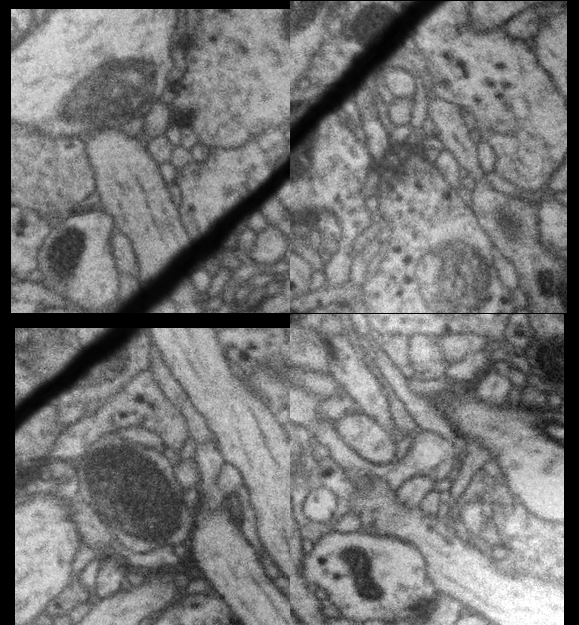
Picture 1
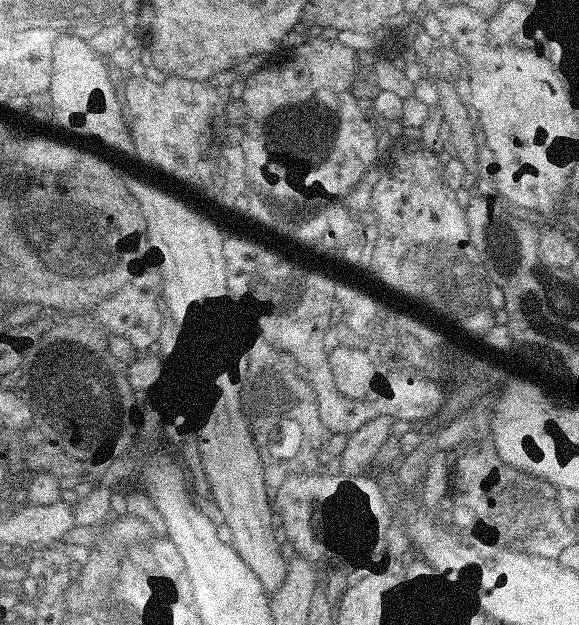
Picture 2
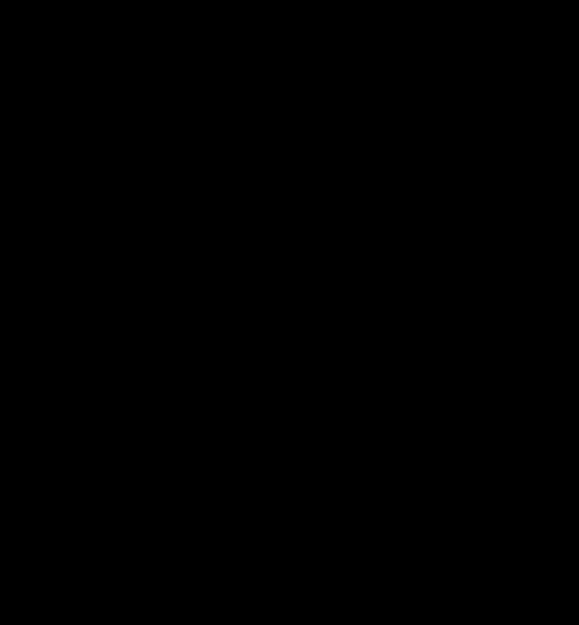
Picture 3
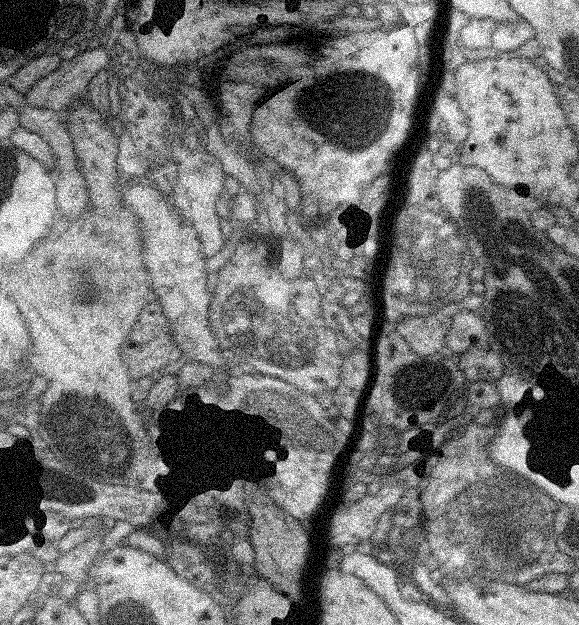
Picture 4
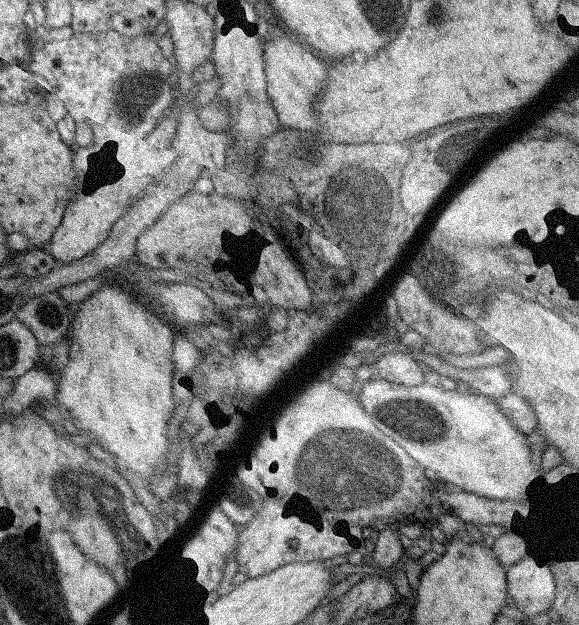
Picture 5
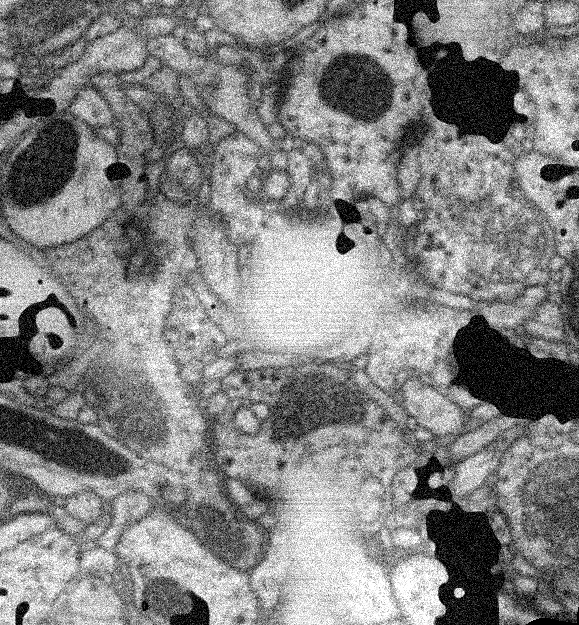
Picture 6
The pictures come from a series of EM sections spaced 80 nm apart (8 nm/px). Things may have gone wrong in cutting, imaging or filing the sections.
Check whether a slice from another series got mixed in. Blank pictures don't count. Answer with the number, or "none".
5

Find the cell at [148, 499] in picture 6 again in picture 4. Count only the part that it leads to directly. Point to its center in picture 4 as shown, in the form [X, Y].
[76, 565]

